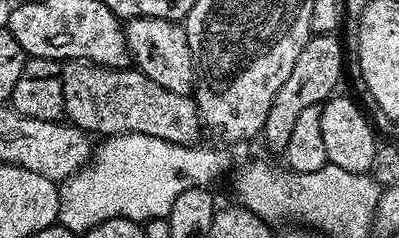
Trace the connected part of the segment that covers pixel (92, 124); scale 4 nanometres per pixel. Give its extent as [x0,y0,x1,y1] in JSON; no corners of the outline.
[62,60,202,146]

